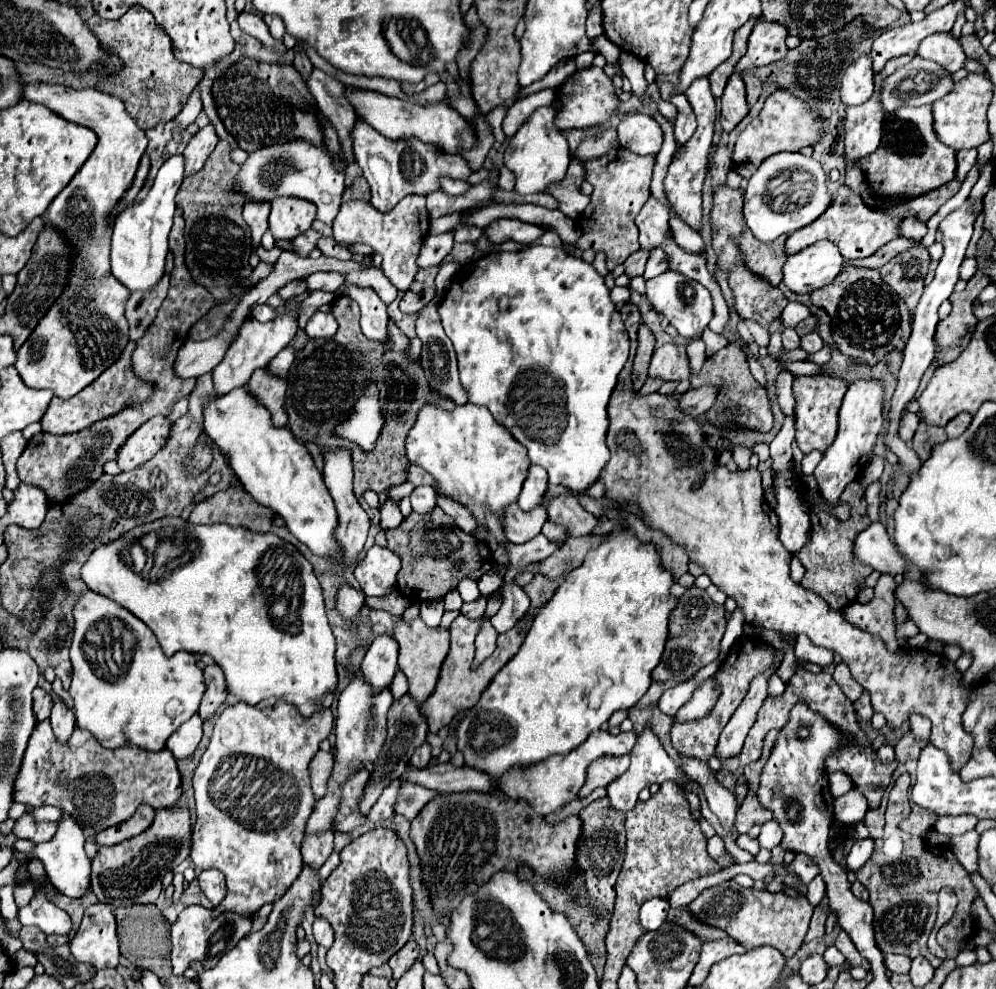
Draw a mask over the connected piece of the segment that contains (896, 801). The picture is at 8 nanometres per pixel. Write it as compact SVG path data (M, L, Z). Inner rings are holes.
M911 731L905 733L901 737L901 741L897 743L895 755L897 755L899 767L895 771L895 777L901 773L904 774L895 781L893 789L891 789L892 786L887 788L881 805L877 809L867 811L867 815L865 815L863 823L867 825L867 829L873 835L881 835L883 825L885 825L885 833L881 839L875 839L875 849L873 849L871 859L855 875L857 875L857 881L861 881L865 885L865 889L869 891L869 903L875 911L873 929L875 929L875 941L877 941L879 951L881 953L901 953L911 959L915 959L917 955L923 955L933 967L937 967L937 965L941 965L941 959L931 955L927 949L927 939L929 939L931 929L937 919L937 893L943 887L951 887L959 897L959 905L957 905L959 919L955 913L953 921L949 923L949 959L955 959L961 949L961 941L973 939L973 935L977 933L975 919L971 917L971 905L979 897L979 891L973 885L969 873L961 867L961 863L951 853L949 847L931 847L925 843L925 839L903 833L903 831L929 831L929 829L933 829L933 823L937 821L937 815L933 815L933 811L921 809L919 805L913 807L913 811L911 811L909 802L912 786L908 773L911 775L914 773L914 778L916 777L915 770L919 753L925 745L929 745L929 741L917 741ZM888 795L889 807L887 807ZM885 817L887 817L887 823L885 823ZM897 823L899 823L899 827L897 827Z

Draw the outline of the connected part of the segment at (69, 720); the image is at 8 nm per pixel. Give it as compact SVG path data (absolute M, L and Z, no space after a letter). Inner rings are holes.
M57 701L53 703L53 709L51 709L51 727L53 727L53 733L55 737L65 743L69 739L69 735L73 733L75 729L75 721L73 721L73 711L63 703L63 701Z

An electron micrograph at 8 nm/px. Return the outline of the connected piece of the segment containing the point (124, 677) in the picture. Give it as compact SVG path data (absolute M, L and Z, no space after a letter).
M85 591L73 607L73 639L71 639L71 663L73 663L73 683L69 695L75 703L75 719L79 729L87 729L105 749L117 747L139 747L145 751L165 749L169 735L185 721L189 721L203 699L205 679L203 671L197 667L197 657L193 653L179 651L173 657L165 657L157 637L151 629L127 609L117 607L115 601L107 601L99 593Z

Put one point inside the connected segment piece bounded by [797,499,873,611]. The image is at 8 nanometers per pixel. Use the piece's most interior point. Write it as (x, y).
(831, 571)

